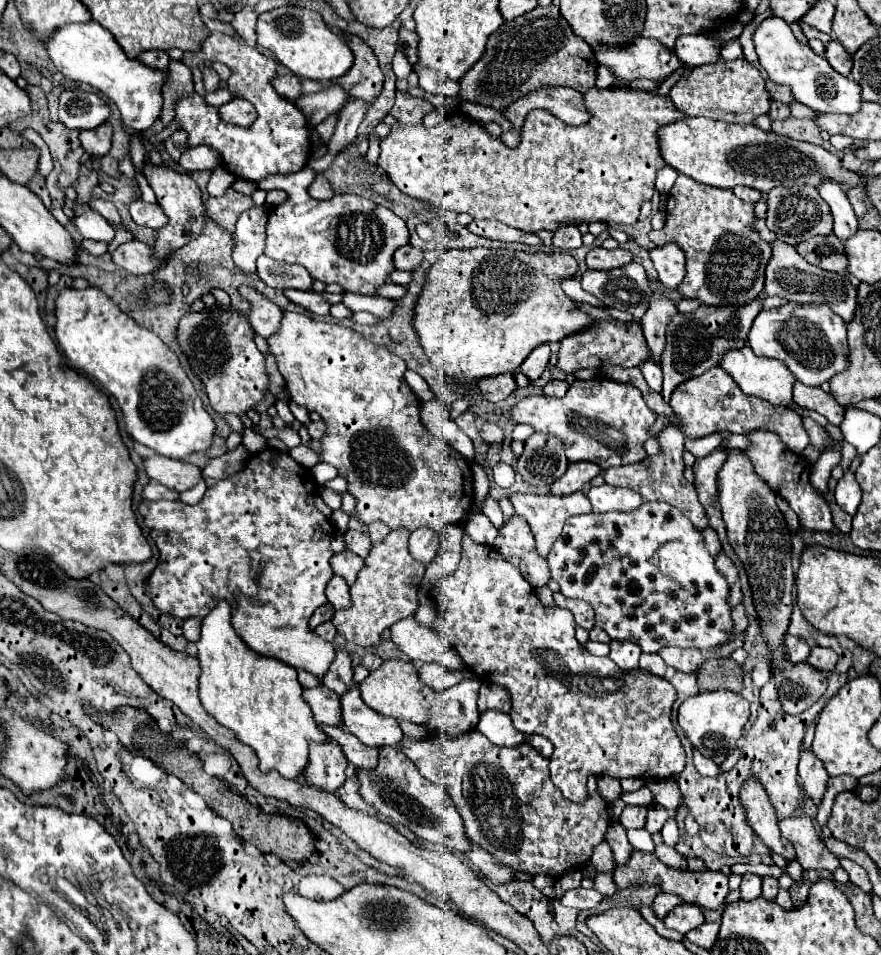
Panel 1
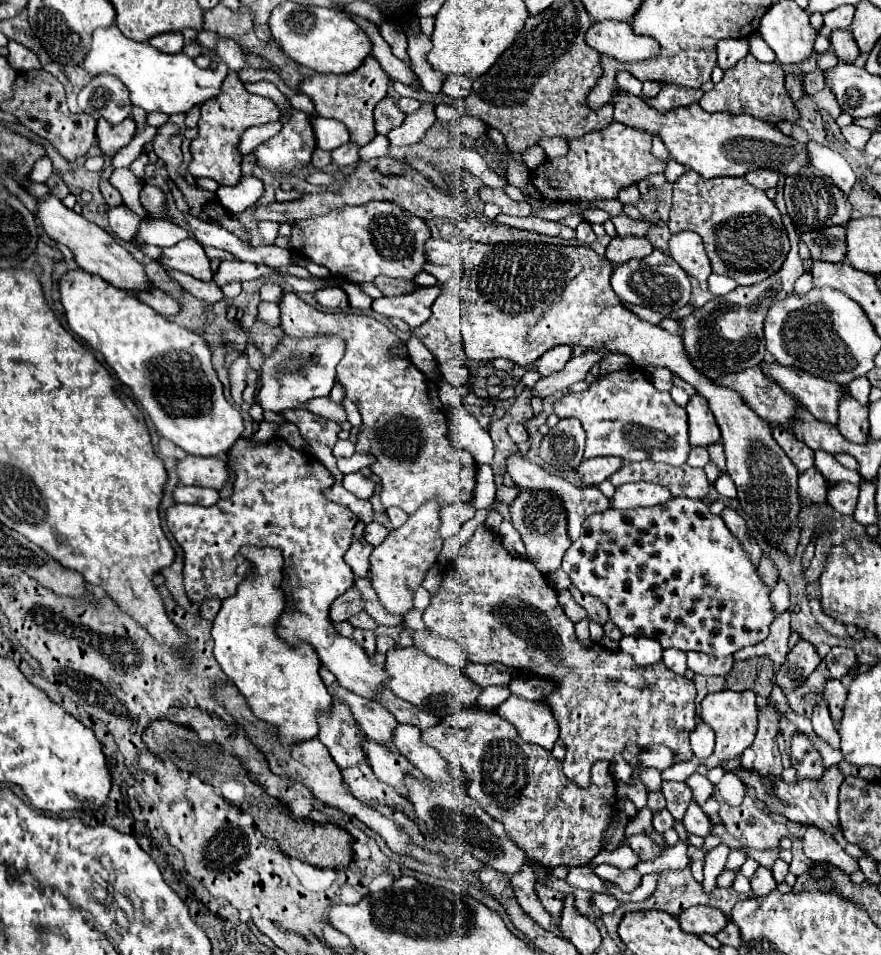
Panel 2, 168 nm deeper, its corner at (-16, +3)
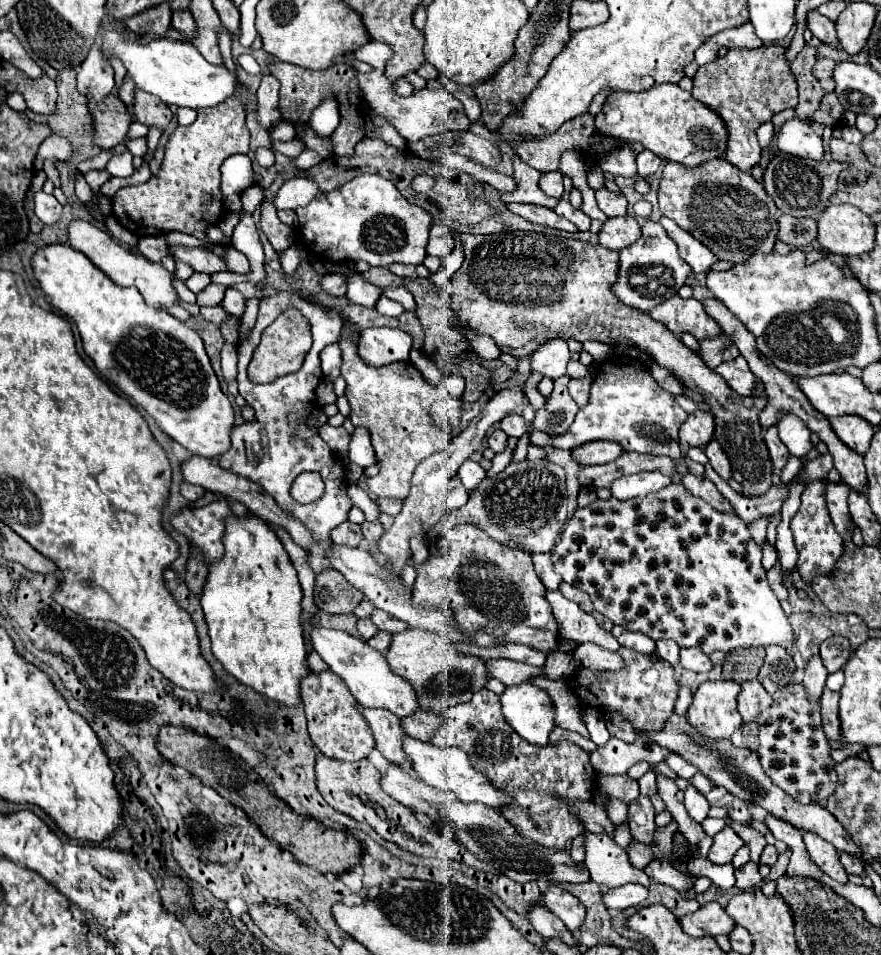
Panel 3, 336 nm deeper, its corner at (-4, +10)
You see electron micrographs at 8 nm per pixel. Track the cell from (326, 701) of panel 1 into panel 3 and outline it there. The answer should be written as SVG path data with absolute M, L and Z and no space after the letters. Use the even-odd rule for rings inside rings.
M360 710L368 718L372 734L376 738L376 748L384 754L384 758L402 768L410 768L410 758L402 750L402 740L406 738L406 732L400 726L400 718L384 710Z

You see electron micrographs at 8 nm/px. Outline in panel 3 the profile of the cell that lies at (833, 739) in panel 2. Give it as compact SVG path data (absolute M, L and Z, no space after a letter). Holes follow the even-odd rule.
M812 656L806 664L806 670L804 670L804 686L808 688L808 696L812 696L812 700L818 700L822 690L824 690L824 682L826 682L826 676L828 676L828 670L824 668L820 656Z

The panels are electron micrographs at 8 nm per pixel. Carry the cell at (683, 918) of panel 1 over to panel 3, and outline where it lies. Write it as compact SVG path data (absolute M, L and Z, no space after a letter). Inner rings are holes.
M708 902L694 914L680 918L680 926L686 934L698 934L698 938L702 938L718 934L728 936L736 928L736 922L726 914L726 910L718 902Z

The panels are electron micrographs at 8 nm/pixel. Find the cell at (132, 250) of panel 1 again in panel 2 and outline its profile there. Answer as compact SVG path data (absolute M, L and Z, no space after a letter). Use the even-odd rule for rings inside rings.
M184 239L172 247L164 247L158 263L164 267L188 273L200 281L212 279L210 261L208 261L202 245L194 239Z

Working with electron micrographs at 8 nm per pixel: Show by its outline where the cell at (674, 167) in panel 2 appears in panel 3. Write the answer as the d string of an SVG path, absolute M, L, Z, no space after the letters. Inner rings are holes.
M642 150L638 154L638 176L640 178L648 178L656 174L658 166L660 166L660 158L656 154L650 154L648 150Z

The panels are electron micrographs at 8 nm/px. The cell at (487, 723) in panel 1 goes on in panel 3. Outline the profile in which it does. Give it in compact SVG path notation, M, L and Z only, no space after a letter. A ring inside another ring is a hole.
M536 684L508 686L500 696L506 722L530 744L546 746L554 728L556 708L550 696Z

